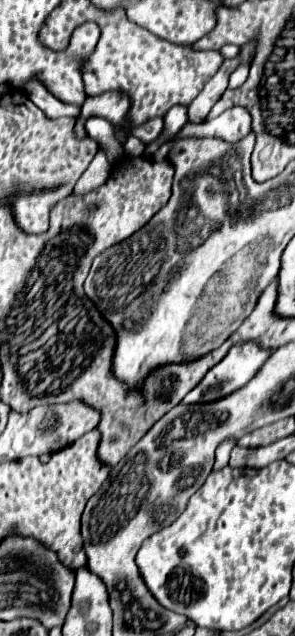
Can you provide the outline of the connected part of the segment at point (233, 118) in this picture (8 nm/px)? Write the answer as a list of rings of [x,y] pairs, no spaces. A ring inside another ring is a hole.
[[[234,106],[210,122],[202,122],[202,124],[186,122],[186,126],[176,136],[178,138],[212,136],[212,138],[222,138],[226,142],[238,142],[250,134],[250,122],[252,122],[250,112],[242,106]]]

